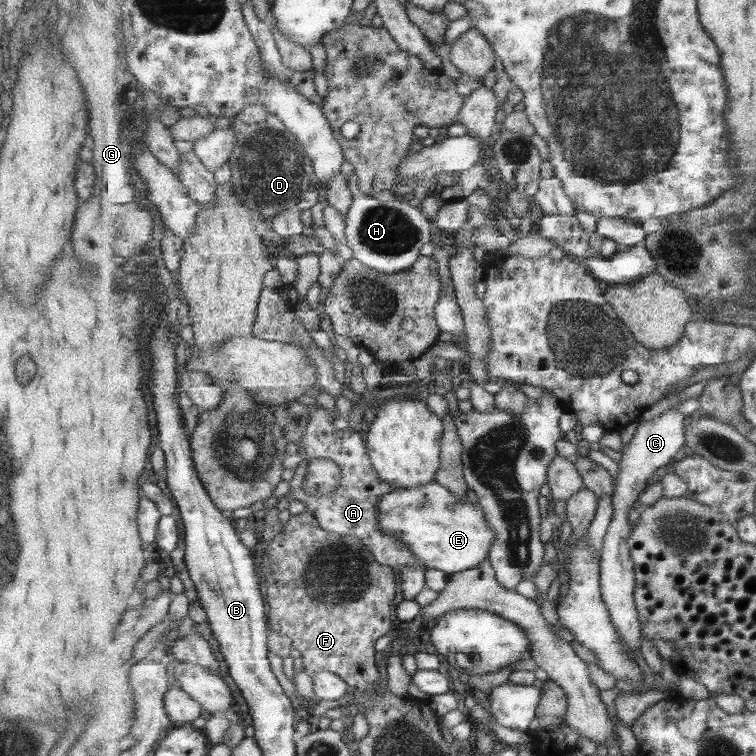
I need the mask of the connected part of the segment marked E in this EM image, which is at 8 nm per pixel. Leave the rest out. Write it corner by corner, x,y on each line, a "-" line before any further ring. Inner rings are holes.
436,481
384,494
380,496
376,510
381,532
396,536
425,566
442,570
449,576
479,566
489,556
495,538
478,501
459,500

